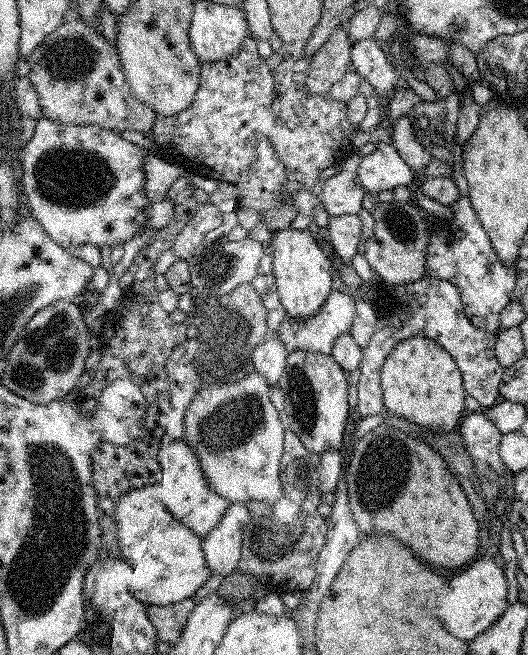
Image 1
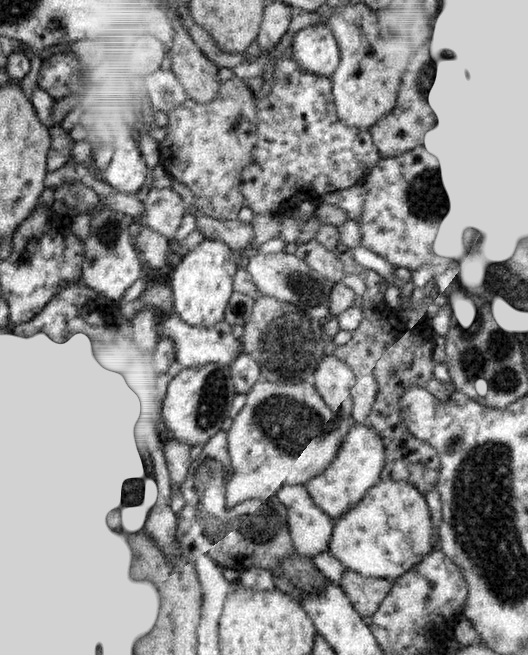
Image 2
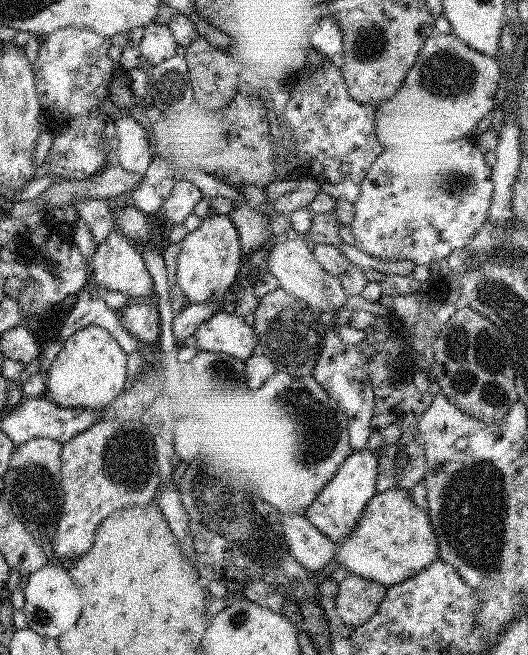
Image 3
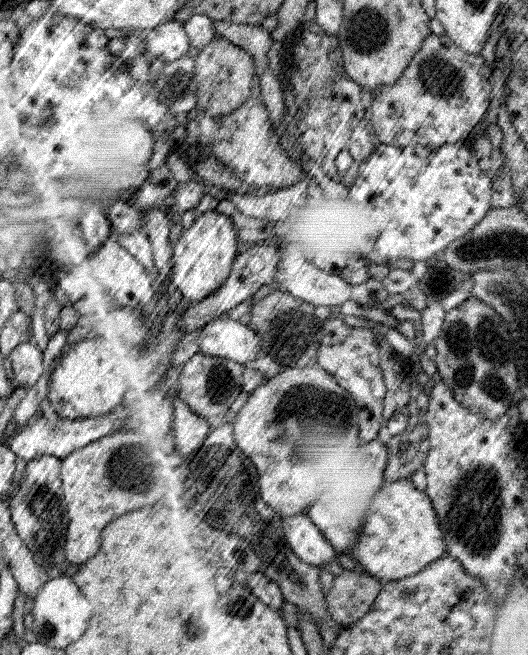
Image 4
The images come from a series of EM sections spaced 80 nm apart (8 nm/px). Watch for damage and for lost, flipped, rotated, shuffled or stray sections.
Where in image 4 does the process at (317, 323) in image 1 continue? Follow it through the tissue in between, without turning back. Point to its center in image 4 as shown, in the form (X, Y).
(225, 339)

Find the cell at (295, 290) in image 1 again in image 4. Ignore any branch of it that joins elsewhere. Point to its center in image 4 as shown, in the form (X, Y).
(202, 261)

